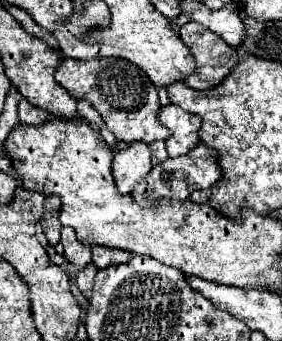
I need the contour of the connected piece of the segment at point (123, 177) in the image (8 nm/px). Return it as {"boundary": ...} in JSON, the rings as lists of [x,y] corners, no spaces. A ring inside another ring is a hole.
{"boundary":[[[135,141],[113,157],[113,179],[121,193],[129,193],[137,181],[151,171],[151,151],[145,143]]]}

